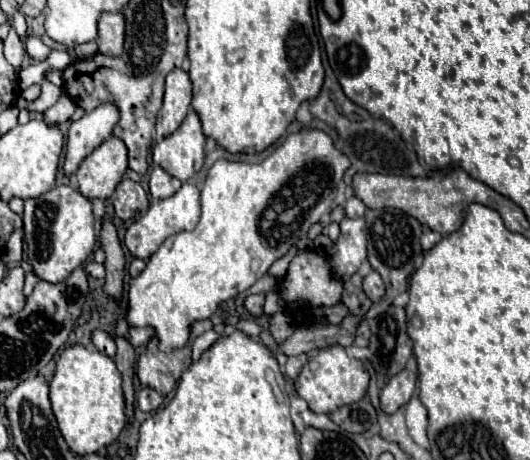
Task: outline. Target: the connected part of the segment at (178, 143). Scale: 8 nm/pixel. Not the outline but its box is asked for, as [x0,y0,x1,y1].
[153,110,207,182]

